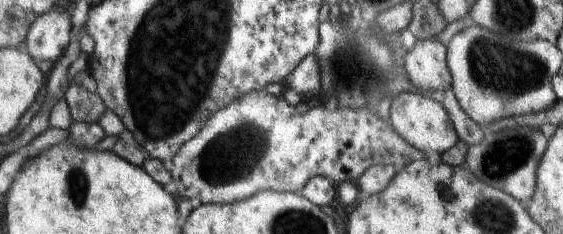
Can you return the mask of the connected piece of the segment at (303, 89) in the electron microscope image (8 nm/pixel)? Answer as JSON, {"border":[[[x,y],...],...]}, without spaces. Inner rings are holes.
{"border":[[[308,54],[304,60],[284,80],[286,88],[290,88],[298,94],[318,94],[321,89],[320,66],[316,62],[314,54]]]}

